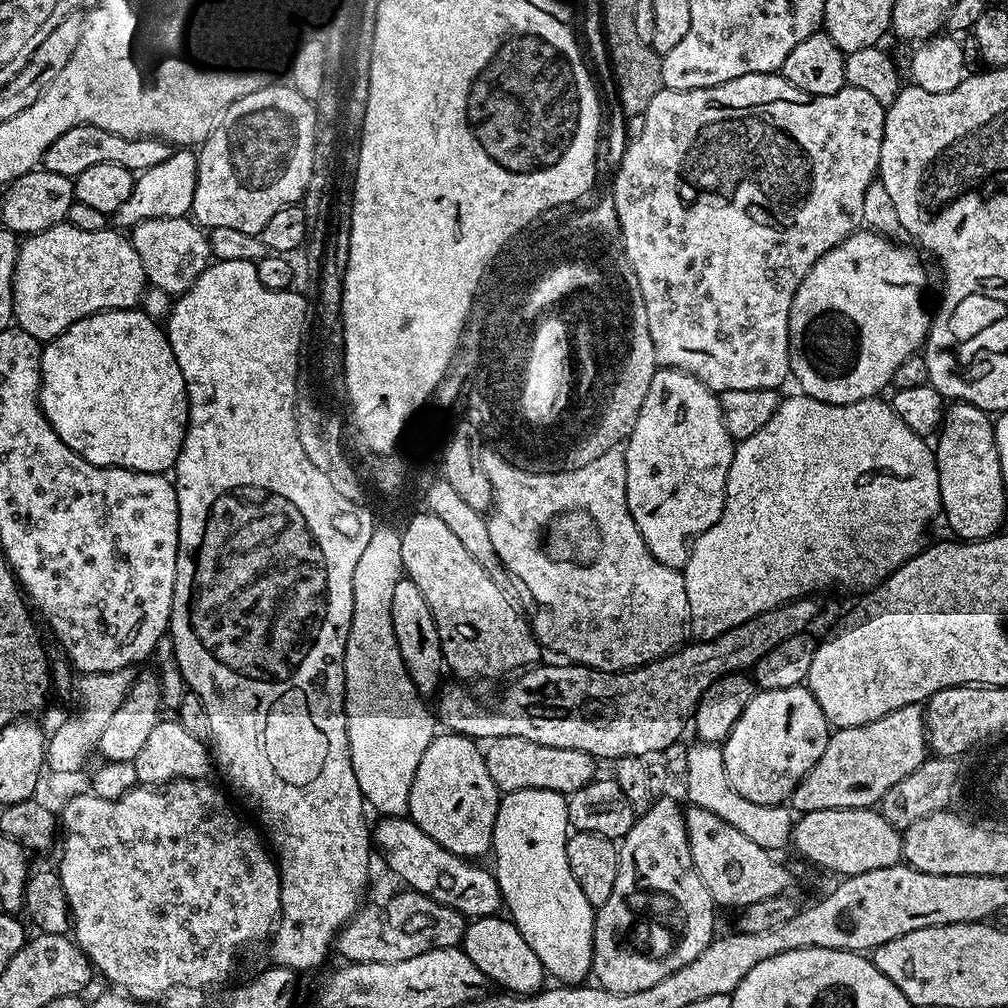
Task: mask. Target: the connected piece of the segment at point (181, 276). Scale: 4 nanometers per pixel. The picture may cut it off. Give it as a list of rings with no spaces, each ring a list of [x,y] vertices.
[[[188,216],[138,222],[130,230],[130,239],[138,258],[142,258],[145,281],[151,287],[166,290],[174,298],[190,290],[213,259],[209,233]]]

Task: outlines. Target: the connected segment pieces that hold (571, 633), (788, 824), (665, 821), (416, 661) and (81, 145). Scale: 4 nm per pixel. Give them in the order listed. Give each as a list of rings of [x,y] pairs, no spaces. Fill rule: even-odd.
[[[617,446],[606,450],[606,454],[598,454],[594,462],[582,466],[578,470],[558,473],[527,473],[526,470],[515,469],[510,462],[499,456],[481,451],[480,461],[488,475],[488,487],[494,503],[487,517],[490,539],[494,541],[494,550],[498,554],[500,563],[512,573],[517,581],[524,583],[524,588],[536,599],[540,609],[536,617],[531,617],[532,631],[535,632],[541,649],[557,652],[557,657],[573,664],[585,664],[587,668],[597,668],[603,672],[627,672],[630,668],[641,668],[643,664],[649,664],[651,660],[661,660],[668,653],[681,647],[688,628],[688,603],[686,602],[686,582],[684,573],[679,568],[671,568],[658,558],[650,554],[638,526],[628,509],[626,502],[626,454],[624,448]]]
[[[693,743],[682,783],[688,787],[689,805],[710,810],[710,814],[722,818],[722,822],[730,822],[730,826],[734,826],[734,830],[739,830],[741,834],[746,834],[750,842],[758,842],[758,846],[769,850],[789,847],[794,823],[793,809],[784,804],[762,806],[758,802],[750,802],[750,798],[742,798],[742,794],[738,794],[726,778],[724,750],[721,745]]]
[[[665,794],[653,799],[650,810],[639,813],[635,822],[630,826],[630,830],[622,837],[618,844],[620,857],[618,858],[618,878],[614,878],[614,890],[610,890],[610,898],[606,898],[604,904],[599,905],[594,912],[594,923],[592,926],[592,972],[598,981],[599,987],[610,990],[611,992],[621,992],[622,994],[634,994],[634,990],[650,990],[650,986],[662,982],[662,978],[670,978],[674,970],[682,970],[686,962],[694,962],[702,950],[712,943],[716,928],[717,905],[712,902],[710,890],[702,882],[698,870],[694,866],[694,858],[690,858],[690,842],[686,834],[686,824],[684,822],[685,809],[680,808],[676,800],[671,800],[671,795]]]
[[[402,578],[398,586],[394,586],[394,599],[390,602],[390,614],[394,626],[394,638],[398,642],[398,650],[402,654],[402,662],[408,671],[412,685],[421,697],[435,697],[442,687],[440,671],[445,671],[444,655],[438,638],[438,626],[434,626],[434,614],[430,614],[430,606],[426,606],[426,598],[422,598],[422,590],[414,586],[414,582]]]
[[[79,124],[66,130],[66,134],[62,134],[62,138],[50,142],[42,161],[42,168],[45,172],[75,178],[78,174],[82,174],[82,170],[90,170],[90,166],[110,162],[114,166],[130,169],[133,174],[139,174],[150,166],[158,166],[158,162],[166,162],[166,158],[170,158],[173,151],[173,145],[159,138],[131,140],[114,134],[110,130],[102,130],[93,124]]]

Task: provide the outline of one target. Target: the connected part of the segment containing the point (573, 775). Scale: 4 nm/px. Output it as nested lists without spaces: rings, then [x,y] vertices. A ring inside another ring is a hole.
[[[498,736],[494,740],[487,741],[483,754],[486,771],[501,794],[533,788],[554,790],[569,797],[598,776],[596,757],[582,750],[562,750],[562,746],[542,746],[538,742],[530,742],[530,738]]]

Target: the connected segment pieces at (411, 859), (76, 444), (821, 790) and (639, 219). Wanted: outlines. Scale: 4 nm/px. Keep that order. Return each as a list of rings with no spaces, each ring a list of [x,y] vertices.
[[[407,815],[402,816],[380,816],[379,819],[377,819],[377,824],[374,823],[371,825],[370,828],[370,840],[373,845],[376,844],[378,847],[381,848],[382,851],[384,851],[384,860],[386,863],[388,863],[388,868],[390,871],[393,872],[394,875],[397,876],[398,879],[401,880],[401,885],[407,886],[411,891],[413,892],[421,892],[424,896],[429,896],[431,900],[434,902],[438,902],[439,904],[444,904],[448,908],[454,908],[456,911],[460,912],[465,916],[465,918],[479,918],[482,916],[494,916],[497,915],[501,911],[502,908],[502,897],[500,894],[500,887],[498,886],[498,882],[496,881],[495,875],[491,871],[488,872],[484,868],[479,868],[479,863],[473,862],[471,859],[462,857],[462,856],[456,856],[452,852],[448,852],[446,849],[444,849],[442,846],[438,846],[438,842],[434,842],[434,838],[430,838],[430,834],[426,834],[417,826],[415,822],[413,822],[412,819],[410,819]]]
[[[139,307],[95,312],[92,316],[74,322],[61,336],[55,336],[43,345],[40,353],[40,408],[50,426],[58,434],[58,438],[62,438],[62,442],[66,442],[70,450],[86,458],[86,462],[99,468],[132,468],[136,472],[167,473],[176,467],[176,459],[180,448],[184,445],[184,435],[188,429],[188,391],[182,378],[182,370],[178,370],[178,362],[174,358],[174,350],[168,341],[167,331]]]
[[[919,704],[902,706],[902,710],[894,710],[874,722],[866,722],[866,726],[850,726],[835,729],[826,742],[826,750],[822,750],[822,758],[810,766],[810,770],[798,782],[792,792],[791,807],[797,813],[814,810],[842,810],[843,808],[872,808],[879,805],[880,799],[890,790],[890,786],[898,786],[906,774],[914,774],[930,756],[930,736],[926,731],[924,708]]]
[[[763,72],[762,74],[746,74],[742,78],[734,78],[725,84],[719,84],[713,88],[695,88],[694,90],[674,90],[673,88],[661,88],[658,94],[650,101],[650,106],[645,110],[645,122],[643,123],[642,134],[638,138],[628,140],[628,149],[620,160],[620,169],[616,172],[616,181],[610,184],[610,195],[617,208],[617,220],[620,223],[619,243],[624,244],[624,256],[628,259],[627,267],[630,269],[631,279],[634,281],[635,291],[642,294],[646,302],[646,322],[650,326],[650,338],[654,341],[654,358],[660,368],[677,368],[680,372],[690,374],[702,381],[711,392],[721,393],[726,390],[758,390],[759,388],[781,387],[780,383],[789,379],[790,373],[790,306],[794,302],[794,294],[806,278],[806,274],[834,246],[838,246],[853,232],[857,231],[862,224],[862,197],[866,195],[866,186],[870,186],[872,180],[877,179],[880,170],[880,155],[882,154],[882,134],[884,133],[885,105],[880,104],[869,91],[845,86],[837,93],[829,96],[810,96],[801,89],[794,87],[791,82],[784,79],[780,74]]]

